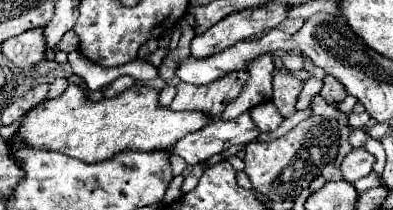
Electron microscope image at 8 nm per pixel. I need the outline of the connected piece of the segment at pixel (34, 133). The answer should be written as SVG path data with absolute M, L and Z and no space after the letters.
M70 85L60 97L42 101L24 117L16 141L24 141L36 149L54 149L88 163L98 163L124 149L170 149L180 137L186 137L208 123L210 117L206 113L176 113L162 107L158 103L158 91L148 85L134 85L114 99L100 101L90 101L82 87Z

